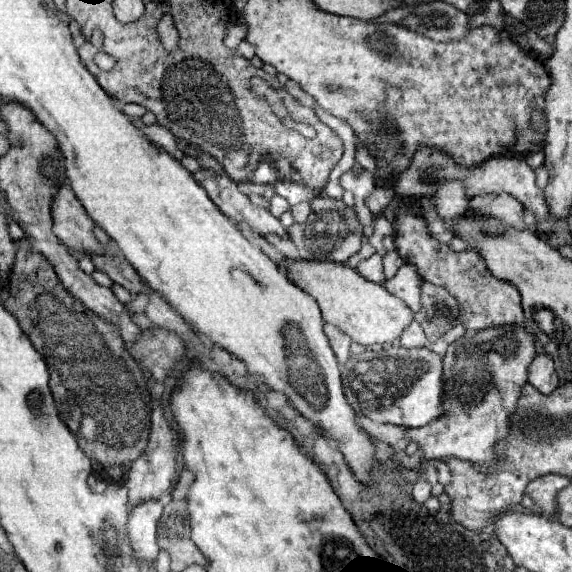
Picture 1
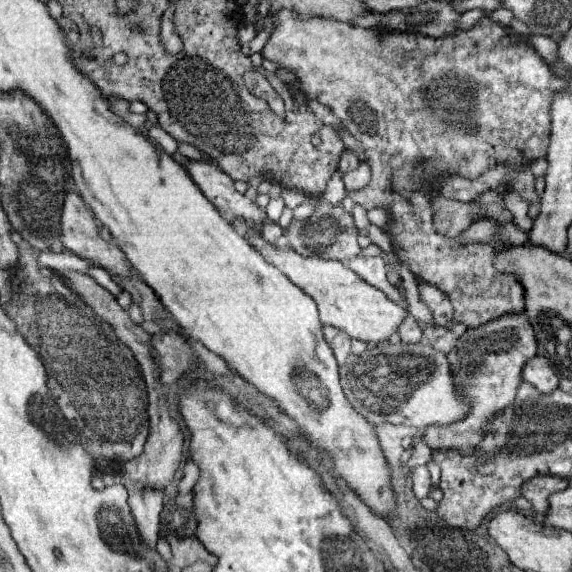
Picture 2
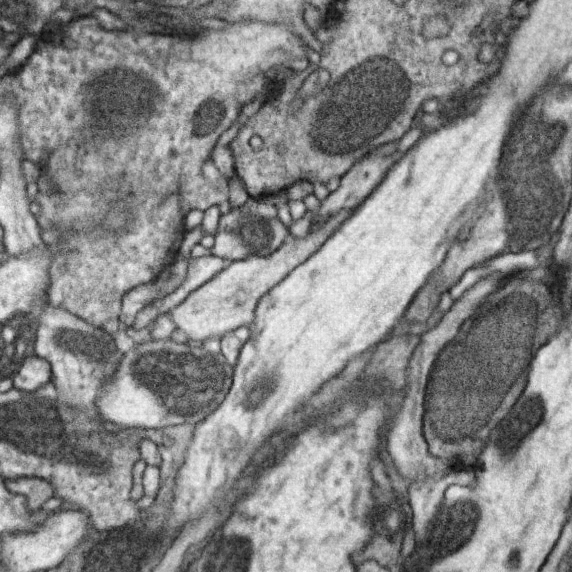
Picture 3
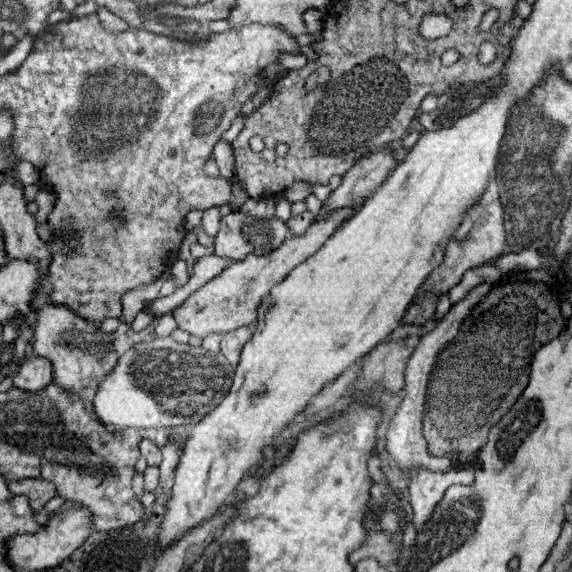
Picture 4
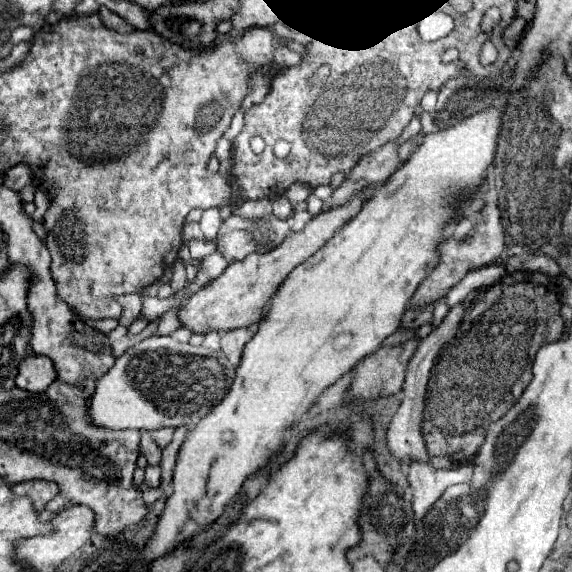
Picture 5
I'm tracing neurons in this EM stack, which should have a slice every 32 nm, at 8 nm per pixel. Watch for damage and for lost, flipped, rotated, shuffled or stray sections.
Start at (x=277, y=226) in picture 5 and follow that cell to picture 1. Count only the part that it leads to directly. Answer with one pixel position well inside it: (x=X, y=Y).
(x=331, y=233)

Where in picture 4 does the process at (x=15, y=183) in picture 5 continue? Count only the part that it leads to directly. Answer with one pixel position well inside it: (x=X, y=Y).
(x=27, y=175)

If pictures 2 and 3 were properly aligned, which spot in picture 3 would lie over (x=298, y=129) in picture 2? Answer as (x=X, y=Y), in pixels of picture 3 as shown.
(x=273, y=129)

